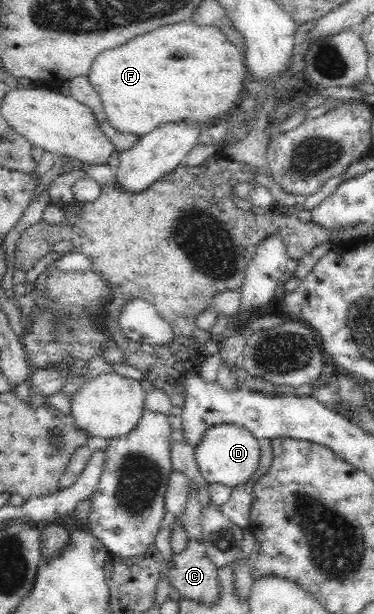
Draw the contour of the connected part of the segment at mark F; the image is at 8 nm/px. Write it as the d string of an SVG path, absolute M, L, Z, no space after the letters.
M194 21L180 22L175 24L166 24L164 28L152 29L146 34L136 36L134 39L128 40L125 44L112 48L108 51L100 52L93 61L90 68L90 73L87 75L92 87L97 91L97 94L101 97L103 103L103 110L106 114L106 118L110 121L110 124L120 132L128 132L137 134L139 137L148 132L152 132L155 128L158 128L160 124L168 122L195 122L196 124L206 125L210 124L212 120L218 120L220 116L232 114L238 107L238 104L244 97L245 85L244 82L248 80L250 73L245 67L245 56L239 51L232 42L226 39L226 36L217 27L212 26L199 26Z

